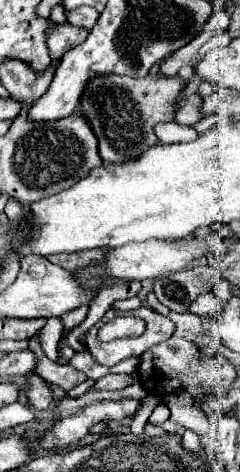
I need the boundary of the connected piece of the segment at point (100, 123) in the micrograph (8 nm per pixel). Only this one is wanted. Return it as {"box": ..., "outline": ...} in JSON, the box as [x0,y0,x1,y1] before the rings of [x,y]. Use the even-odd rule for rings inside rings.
{"box":[79,60,187,164],"outline":[[[165,60],[153,64],[153,70],[147,72],[143,78],[131,78],[131,76],[95,76],[87,82],[85,92],[81,96],[79,110],[89,120],[97,140],[99,140],[99,154],[103,162],[107,164],[125,164],[129,160],[135,160],[141,156],[141,152],[149,150],[149,146],[159,144],[159,138],[155,136],[155,126],[161,122],[173,122],[175,114],[179,110],[179,100],[183,98],[183,92],[187,88],[187,80],[181,76],[161,76],[161,64]]]}

